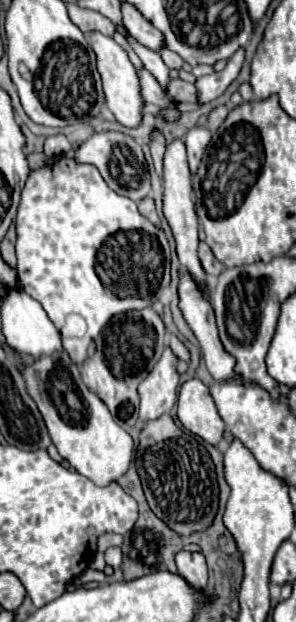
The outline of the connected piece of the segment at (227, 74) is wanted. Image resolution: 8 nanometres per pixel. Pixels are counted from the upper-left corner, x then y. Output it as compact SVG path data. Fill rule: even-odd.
M240 48L230 60L228 66L222 72L214 72L210 76L202 76L196 80L196 88L198 88L198 102L200 104L208 104L212 100L216 100L218 96L224 94L224 90L230 86L230 82L238 76L240 68L244 62L244 50Z

